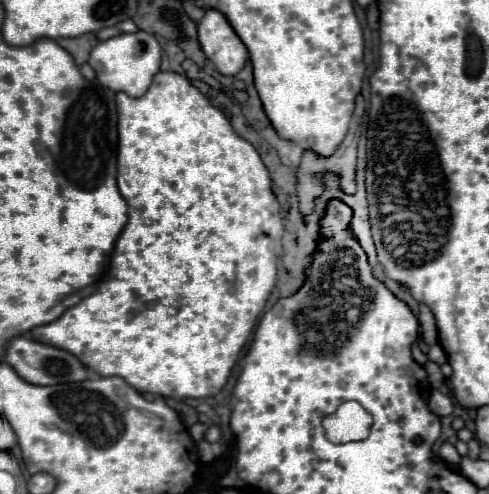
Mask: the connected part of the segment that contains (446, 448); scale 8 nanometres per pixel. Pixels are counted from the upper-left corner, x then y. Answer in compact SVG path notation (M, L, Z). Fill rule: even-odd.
M443 443L443 445L441 445L439 455L441 455L441 459L447 461L447 463L461 463L461 455L459 455L457 449L455 449L453 445L449 445L449 443Z

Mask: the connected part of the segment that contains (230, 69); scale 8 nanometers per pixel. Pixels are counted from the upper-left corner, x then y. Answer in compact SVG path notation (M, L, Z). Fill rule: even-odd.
M207 9L197 23L199 45L221 75L237 75L247 61L247 47L235 35L223 13Z

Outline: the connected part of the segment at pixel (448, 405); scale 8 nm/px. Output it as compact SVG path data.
M433 391L433 393L431 393L429 407L431 407L431 411L433 411L435 415L439 415L439 417L451 415L453 409L455 409L455 407L453 407L453 401L451 401L447 395L443 395L441 391Z

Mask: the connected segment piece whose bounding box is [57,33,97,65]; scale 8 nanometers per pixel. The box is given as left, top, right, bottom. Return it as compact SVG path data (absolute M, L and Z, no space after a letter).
M88 33L77 37L77 39L59 39L57 43L59 43L65 51L69 51L69 53L73 55L73 59L75 59L77 65L83 65L83 63L87 63L87 59L89 59L89 51L97 45L97 39L95 39L93 33Z

